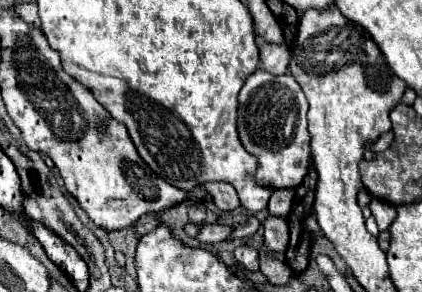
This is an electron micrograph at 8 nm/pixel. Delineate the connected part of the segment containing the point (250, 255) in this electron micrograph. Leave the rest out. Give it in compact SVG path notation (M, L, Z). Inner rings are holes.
M238 246L234 250L234 256L236 260L250 272L256 272L258 270L258 252L256 248L250 248L250 246Z

